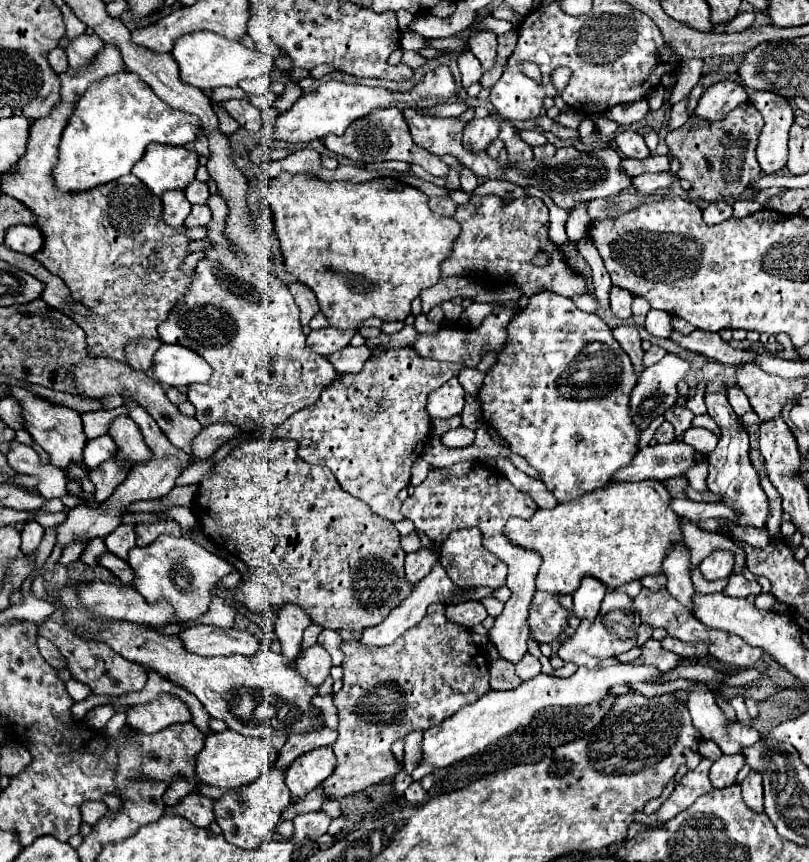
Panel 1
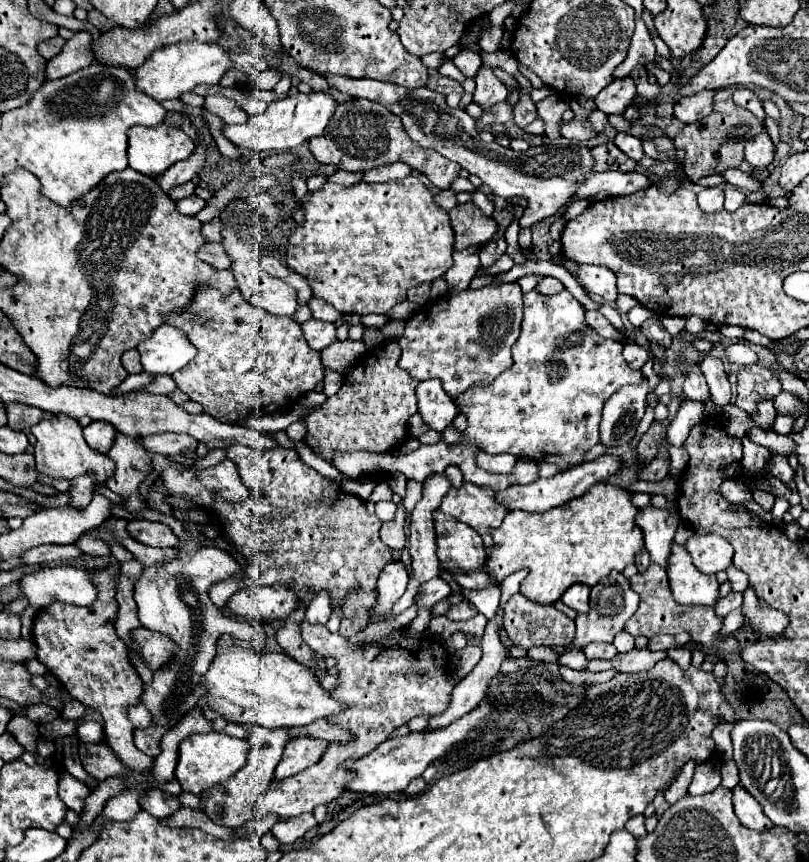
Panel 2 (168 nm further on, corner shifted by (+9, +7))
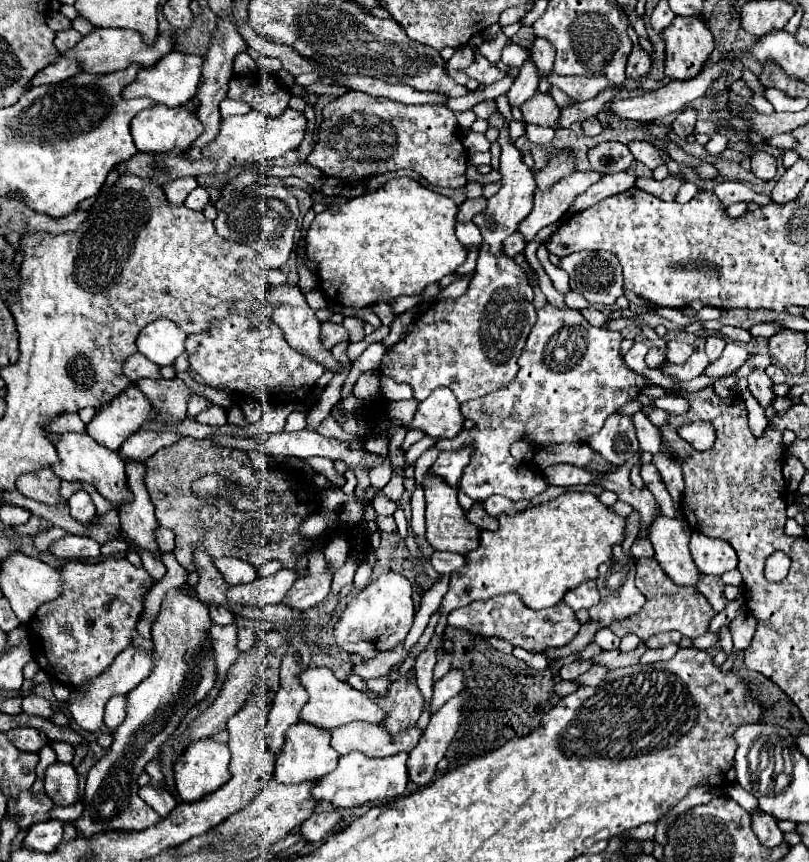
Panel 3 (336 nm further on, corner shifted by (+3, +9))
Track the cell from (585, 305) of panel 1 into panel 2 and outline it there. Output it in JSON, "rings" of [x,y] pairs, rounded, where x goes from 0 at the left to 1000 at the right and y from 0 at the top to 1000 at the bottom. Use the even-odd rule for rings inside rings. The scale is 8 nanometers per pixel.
{"rings":[[[674,320],[663,332],[665,339],[672,342],[685,342],[697,335],[697,331],[687,323]]]}

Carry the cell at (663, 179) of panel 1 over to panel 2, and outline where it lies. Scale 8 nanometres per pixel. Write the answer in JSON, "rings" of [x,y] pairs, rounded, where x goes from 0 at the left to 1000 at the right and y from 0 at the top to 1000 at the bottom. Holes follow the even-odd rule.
{"rings":[[[750,198],[750,201],[733,201],[726,210],[716,217],[713,229],[733,229],[735,224],[750,222],[753,226],[780,226],[785,222],[800,219],[805,215],[805,205],[797,201],[768,201],[768,198]]]}

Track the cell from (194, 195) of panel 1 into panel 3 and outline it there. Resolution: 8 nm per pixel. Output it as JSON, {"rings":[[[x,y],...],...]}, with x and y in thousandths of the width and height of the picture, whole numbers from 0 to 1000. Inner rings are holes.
{"rings":[[[229,205],[229,208],[221,208],[221,210],[206,212],[204,219],[201,219],[201,224],[204,224],[204,229],[206,229],[209,235],[214,235],[214,238],[226,238],[229,229],[231,229],[241,217],[244,217],[244,208]]]}

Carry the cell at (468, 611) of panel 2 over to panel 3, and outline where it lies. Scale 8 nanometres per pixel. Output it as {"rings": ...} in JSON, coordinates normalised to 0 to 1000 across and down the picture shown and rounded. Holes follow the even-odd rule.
{"rings":[[[637,688],[607,693],[602,697],[585,697],[577,704],[562,706],[555,713],[555,725],[577,730],[580,734],[590,734],[597,739],[617,739],[622,744],[629,744],[634,751],[644,751],[654,758],[671,758],[681,751],[696,751],[713,737],[718,727],[711,718],[711,709],[696,697],[684,704],[659,709],[649,704]]]}

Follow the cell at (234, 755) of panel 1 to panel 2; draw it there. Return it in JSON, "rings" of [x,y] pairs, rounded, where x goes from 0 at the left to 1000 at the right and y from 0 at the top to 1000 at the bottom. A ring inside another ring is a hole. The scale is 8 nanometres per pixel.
{"rings":[[[271,848],[241,850],[231,857],[226,857],[221,864],[221,885],[216,892],[216,901],[224,908],[226,918],[246,922],[256,913],[276,908],[278,904],[290,899],[303,887],[308,869],[310,869],[310,862],[305,862],[305,857],[283,855],[283,853],[271,850]]]}

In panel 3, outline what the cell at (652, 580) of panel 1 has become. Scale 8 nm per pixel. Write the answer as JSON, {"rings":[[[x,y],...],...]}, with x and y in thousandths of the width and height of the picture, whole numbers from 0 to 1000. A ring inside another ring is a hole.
{"rings":[[[787,623],[782,635],[780,635],[780,644],[785,648],[792,648],[792,646],[807,646],[807,632],[800,623]]]}

